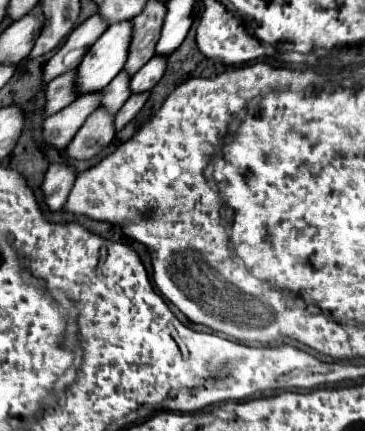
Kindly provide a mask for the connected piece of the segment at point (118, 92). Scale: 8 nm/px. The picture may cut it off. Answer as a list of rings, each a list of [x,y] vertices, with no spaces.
[[[119,72],[115,76],[115,80],[111,80],[111,84],[107,88],[103,88],[103,92],[101,92],[101,104],[99,106],[105,108],[109,114],[117,114],[119,108],[131,96],[127,92],[127,84],[129,84],[129,76],[123,76],[123,72]]]

